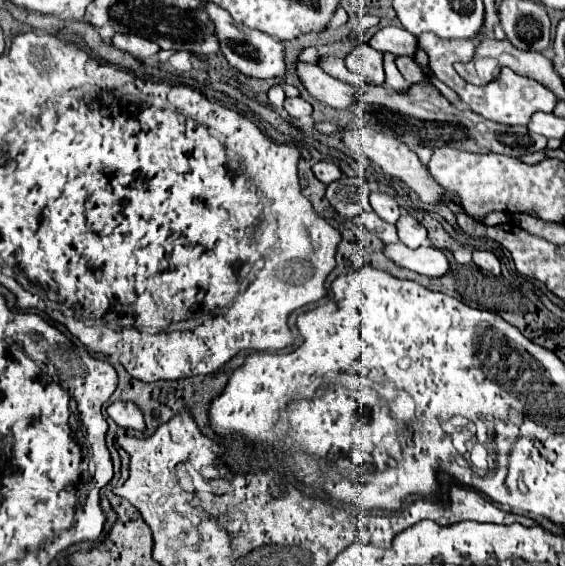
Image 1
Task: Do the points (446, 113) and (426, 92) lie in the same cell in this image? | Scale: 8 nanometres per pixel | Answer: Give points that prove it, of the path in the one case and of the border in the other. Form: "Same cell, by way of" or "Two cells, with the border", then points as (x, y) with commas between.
Same cell, by way of (435, 101)

